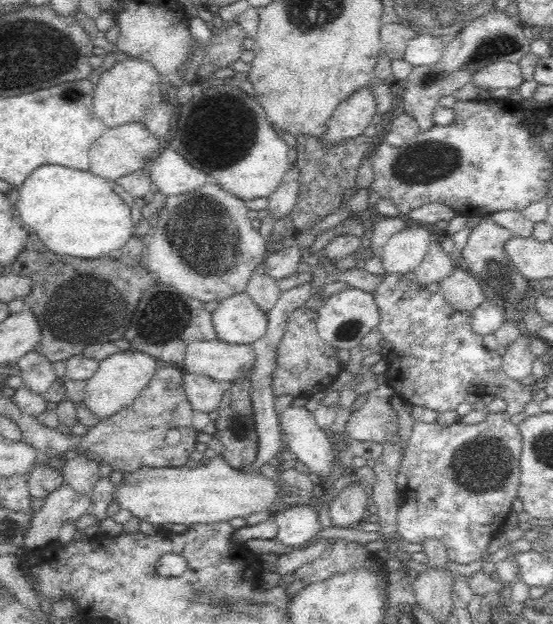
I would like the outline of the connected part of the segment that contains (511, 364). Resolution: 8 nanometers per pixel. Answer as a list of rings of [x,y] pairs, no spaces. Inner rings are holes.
[[[524,331],[519,338],[506,349],[502,355],[502,367],[505,374],[516,381],[521,381],[527,378],[531,372],[535,355],[530,349],[530,336]]]

